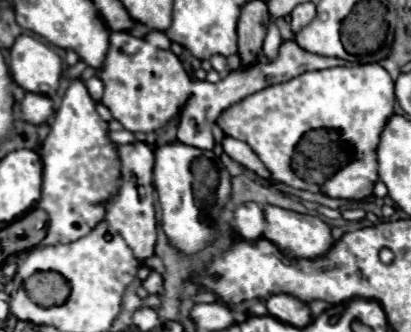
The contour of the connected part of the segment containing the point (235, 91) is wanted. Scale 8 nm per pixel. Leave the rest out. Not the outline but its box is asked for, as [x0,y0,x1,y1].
[178,40,348,150]

